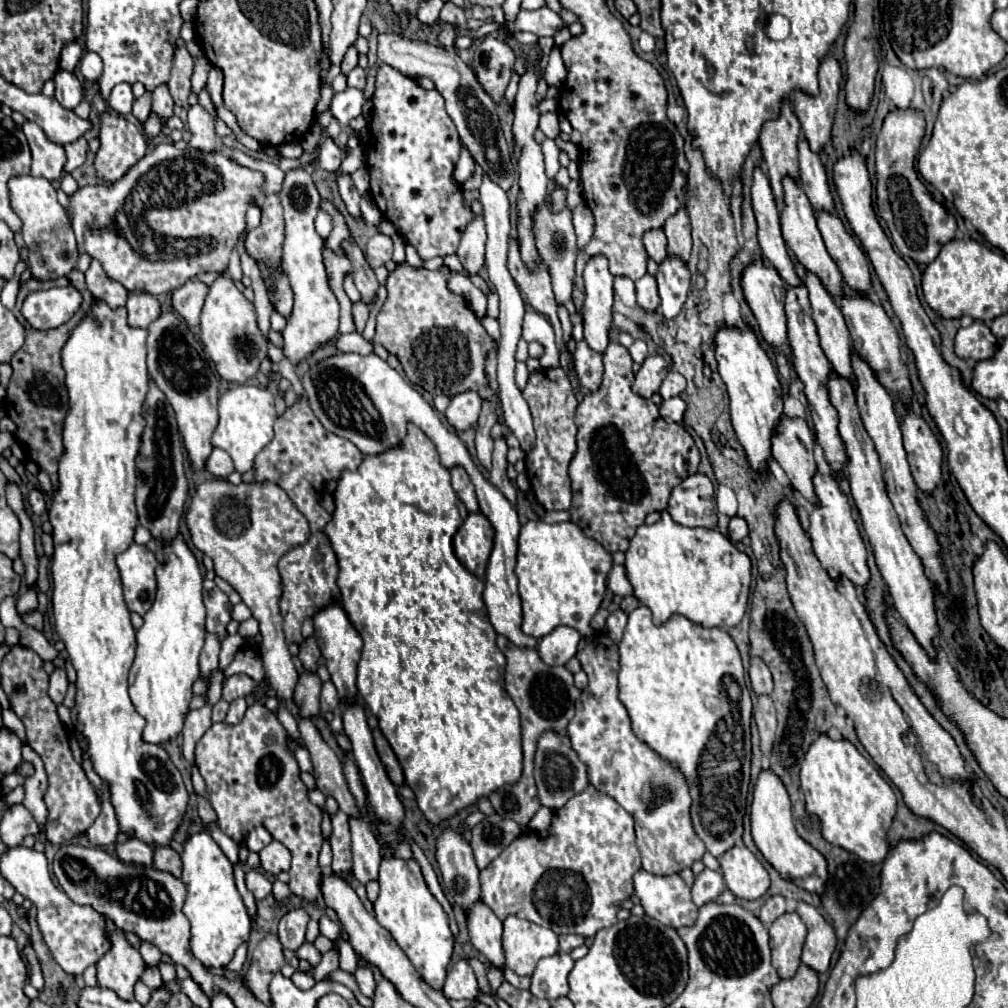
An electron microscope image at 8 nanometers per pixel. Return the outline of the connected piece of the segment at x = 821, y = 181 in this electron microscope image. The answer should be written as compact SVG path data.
M800 140L798 144L800 150L800 186L804 194L808 196L814 212L834 212L834 200L830 194L828 178L824 172L824 166L820 162L820 156L810 150L806 140Z

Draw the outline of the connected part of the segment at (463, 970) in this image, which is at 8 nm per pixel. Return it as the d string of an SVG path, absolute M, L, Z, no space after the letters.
M466 960L456 962L448 972L442 992L450 1000L474 1000L478 996L478 982Z

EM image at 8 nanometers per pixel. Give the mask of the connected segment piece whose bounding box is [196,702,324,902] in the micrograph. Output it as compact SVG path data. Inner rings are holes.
M264 704L248 706L246 716L236 724L212 724L196 744L196 764L206 780L208 800L218 814L218 826L234 842L242 844L252 828L262 824L274 840L282 842L292 854L290 890L304 898L316 900L320 894L318 854L322 848L322 808L310 802L308 788L300 780L300 768L288 746L290 736L278 722L276 714Z

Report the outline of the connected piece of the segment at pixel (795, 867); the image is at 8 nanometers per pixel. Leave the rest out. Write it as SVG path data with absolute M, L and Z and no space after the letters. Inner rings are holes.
M762 770L756 780L752 806L750 806L750 826L752 826L752 838L756 842L756 848L780 872L782 878L792 880L794 884L798 884L808 892L816 892L816 894L824 892L824 884L828 880L826 860L818 850L814 850L808 842L804 842L796 834L788 790L782 784L782 780L776 774L772 774L772 770Z

